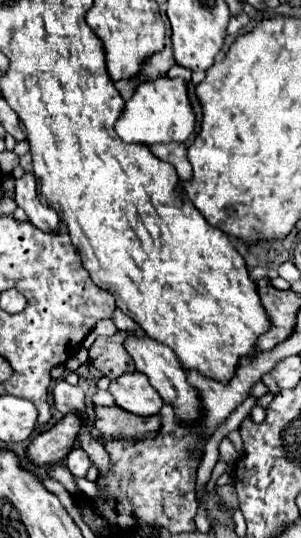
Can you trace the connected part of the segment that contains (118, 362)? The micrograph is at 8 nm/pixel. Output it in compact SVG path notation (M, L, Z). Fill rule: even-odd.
M120 331L110 337L96 337L90 347L90 363L110 379L134 371L134 361L124 349L124 339L128 333L134 331Z

